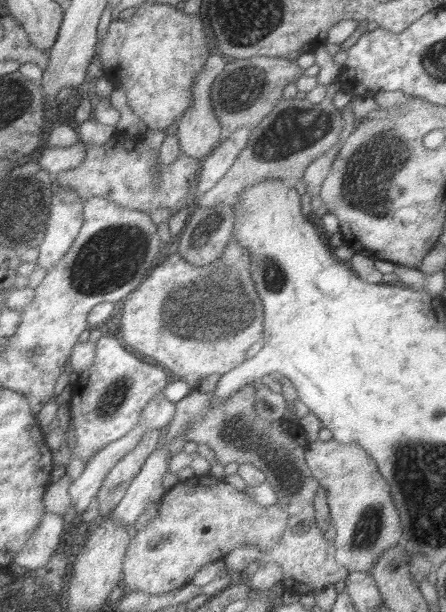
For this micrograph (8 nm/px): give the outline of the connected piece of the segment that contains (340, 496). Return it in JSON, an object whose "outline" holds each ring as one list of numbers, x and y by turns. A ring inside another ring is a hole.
{"outline":[[316,439,314,443,308,443,304,457,314,479,326,493,326,505,336,529,336,539,332,539,336,563,346,567,348,573,370,573,382,553,402,543,400,513,392,499,388,481,382,477,374,459,370,459,370,455,366,455,366,451,356,443,344,445,336,439]]}

